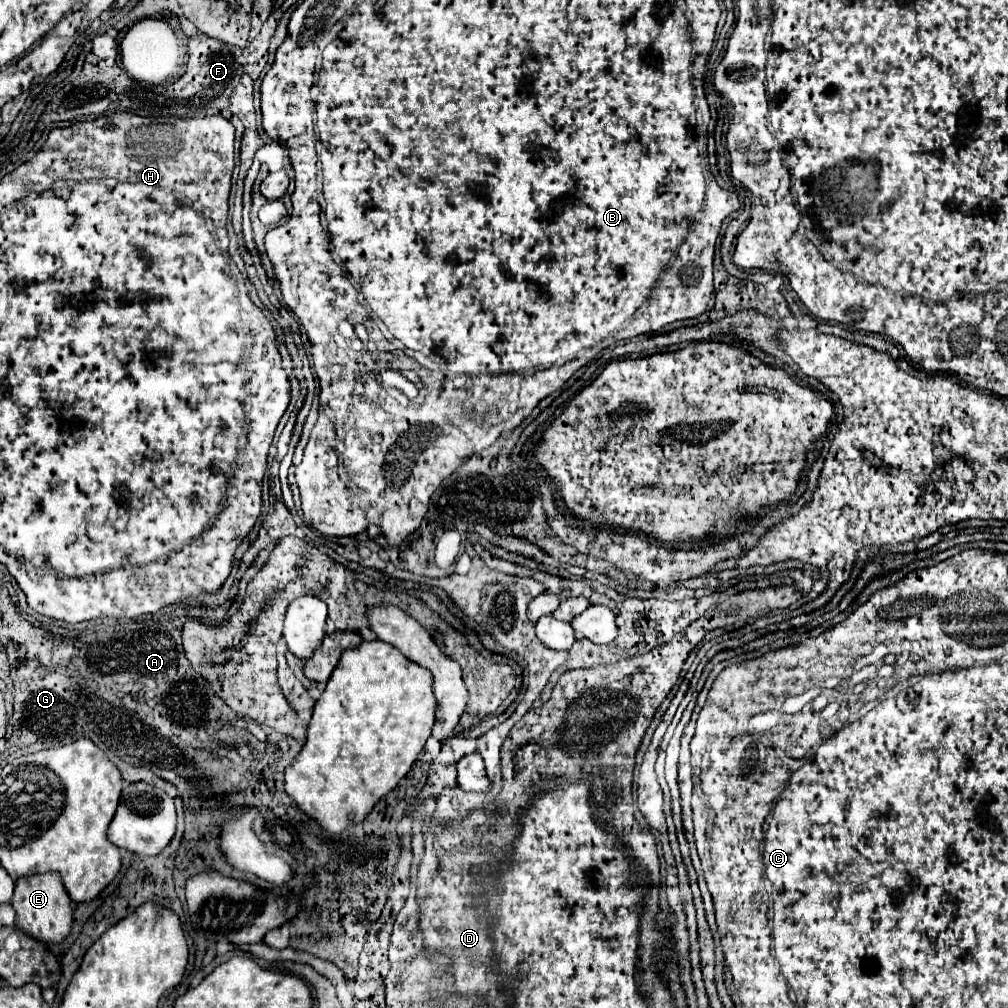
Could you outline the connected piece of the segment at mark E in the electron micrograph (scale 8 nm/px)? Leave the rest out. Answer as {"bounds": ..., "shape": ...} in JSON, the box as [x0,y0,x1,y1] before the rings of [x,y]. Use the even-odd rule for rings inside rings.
{"bounds":[12,873,74,943],"shape":[[[60,873],[20,877],[20,881],[16,881],[12,905],[16,911],[16,925],[30,937],[42,943],[62,943],[70,935],[74,919],[72,919],[70,897],[62,887]]]}

